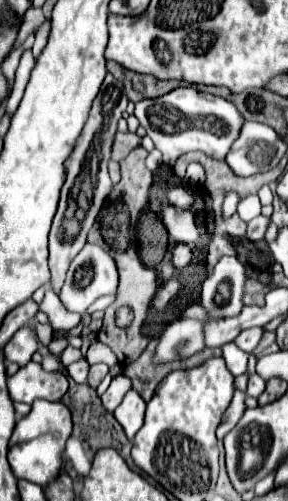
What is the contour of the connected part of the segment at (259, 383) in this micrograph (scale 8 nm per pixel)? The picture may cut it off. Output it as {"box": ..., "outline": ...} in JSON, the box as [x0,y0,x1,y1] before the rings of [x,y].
{"box":[247,374,265,398],"outline":[[[251,374],[249,384],[247,384],[247,396],[257,398],[263,390],[265,390],[265,380],[261,376],[257,376],[257,374]]]}

